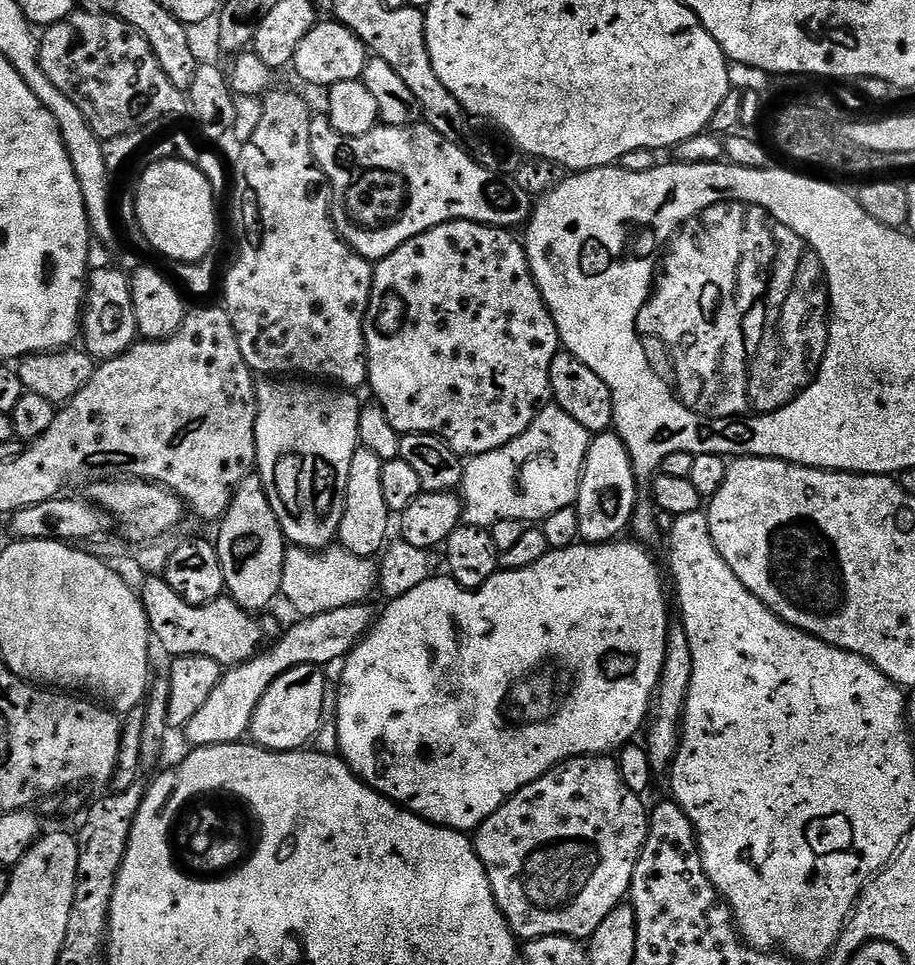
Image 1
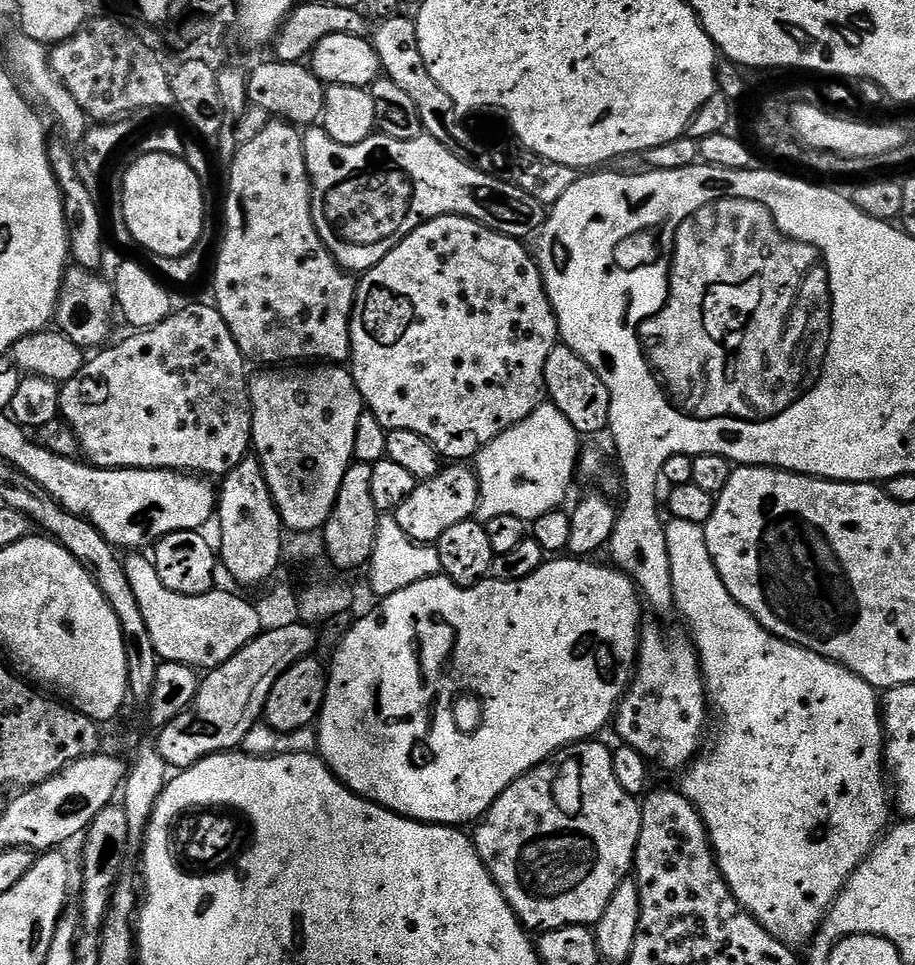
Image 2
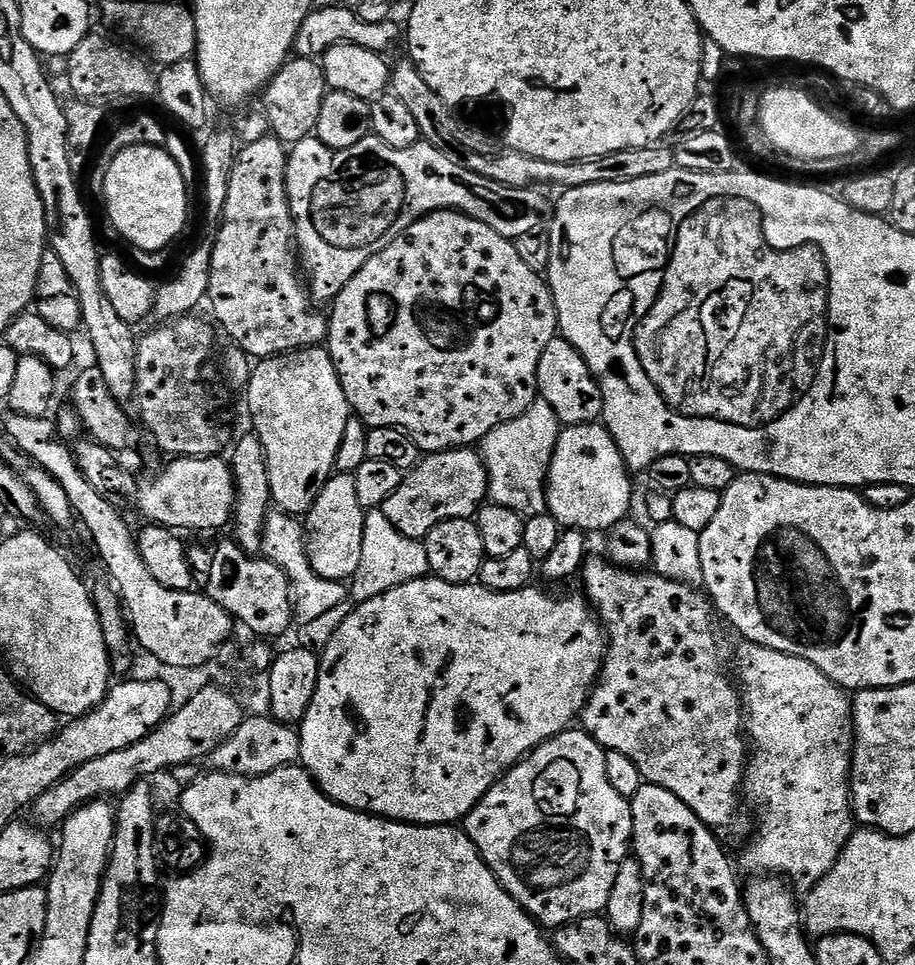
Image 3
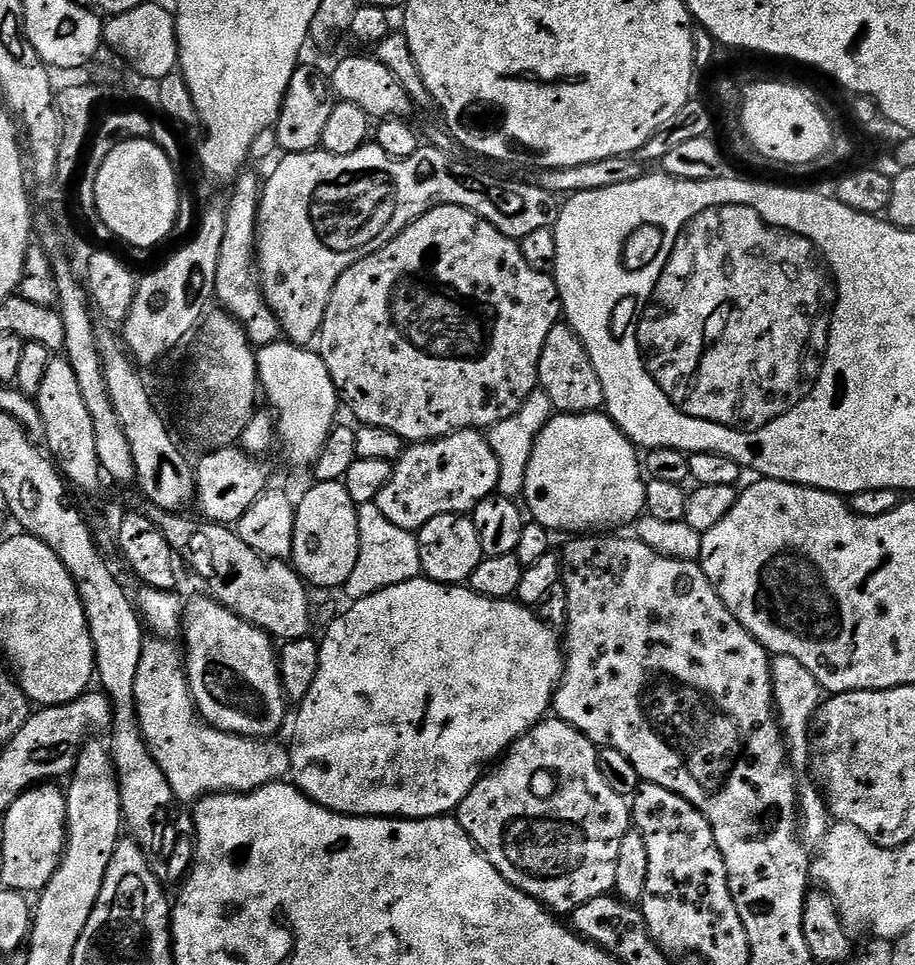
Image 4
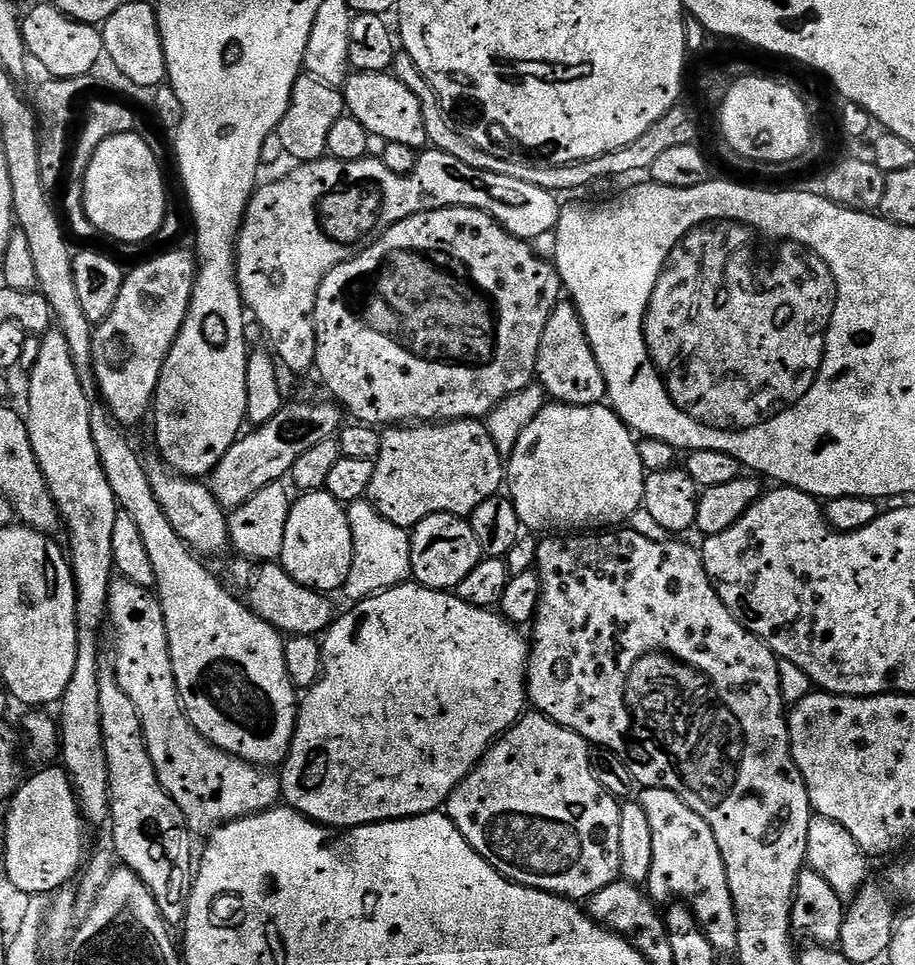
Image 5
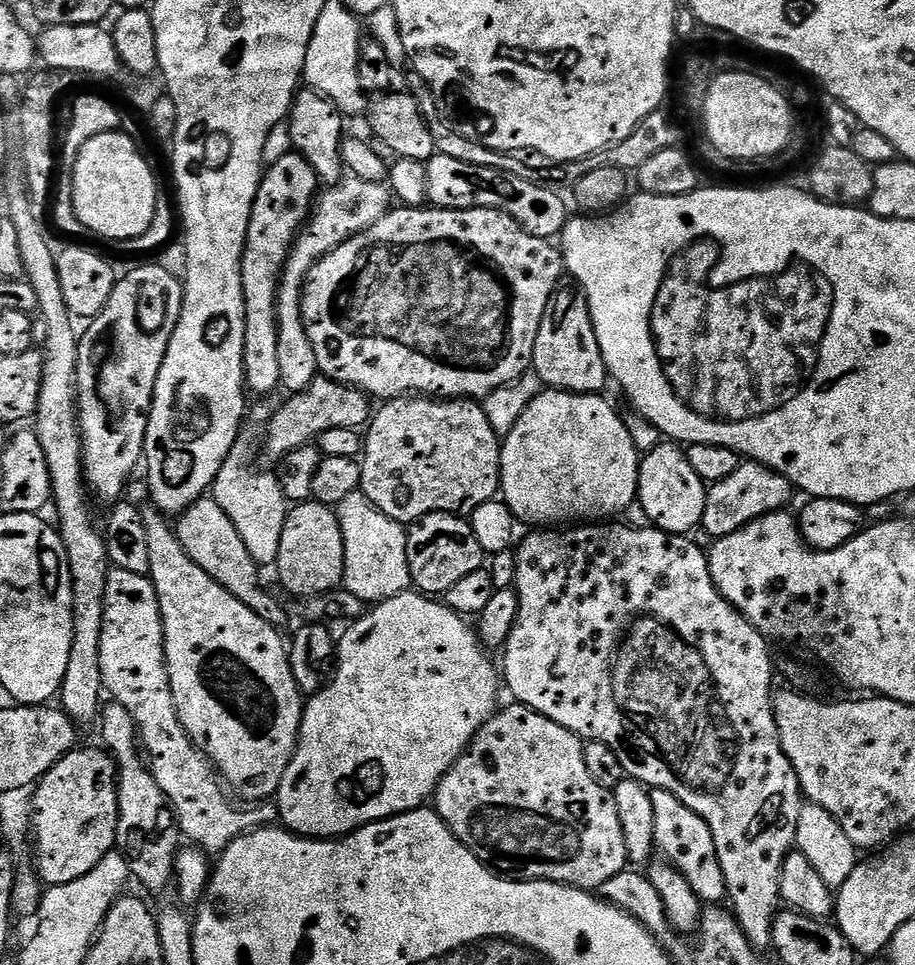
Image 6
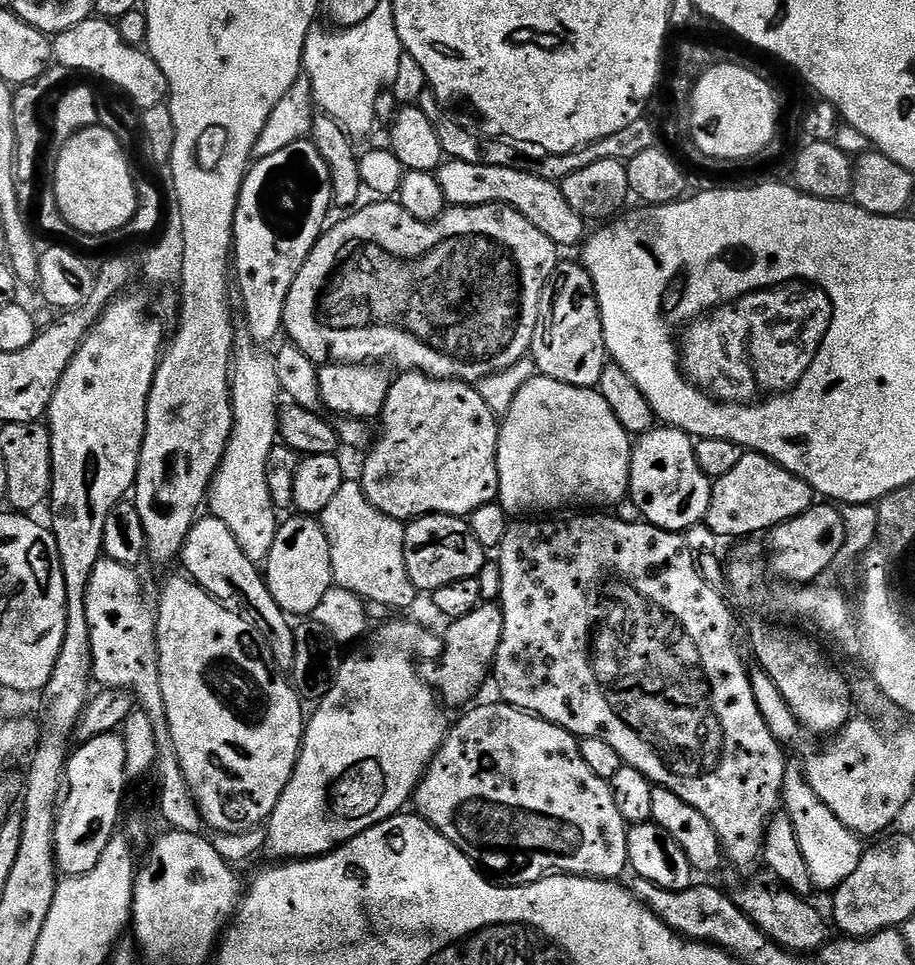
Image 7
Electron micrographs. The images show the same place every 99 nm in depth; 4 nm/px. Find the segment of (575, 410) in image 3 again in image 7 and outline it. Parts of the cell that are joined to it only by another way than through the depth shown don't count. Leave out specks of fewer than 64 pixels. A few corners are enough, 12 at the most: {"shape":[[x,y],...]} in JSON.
{"shape":[[557,263],[530,355],[539,375],[599,385],[609,354],[596,284]]}

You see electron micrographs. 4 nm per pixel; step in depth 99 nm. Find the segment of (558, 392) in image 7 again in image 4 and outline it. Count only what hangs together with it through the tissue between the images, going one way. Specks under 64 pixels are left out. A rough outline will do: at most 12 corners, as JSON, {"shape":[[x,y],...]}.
{"shape":[[603,411],[553,415],[527,515],[604,534],[646,512],[637,445]]}

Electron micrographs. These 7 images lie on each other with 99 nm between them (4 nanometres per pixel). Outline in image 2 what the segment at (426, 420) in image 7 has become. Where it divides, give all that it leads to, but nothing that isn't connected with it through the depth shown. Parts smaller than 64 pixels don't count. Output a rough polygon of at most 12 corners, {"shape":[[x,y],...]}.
{"shape":[[463,463],[421,480],[394,513],[409,540],[435,545],[481,507]]}

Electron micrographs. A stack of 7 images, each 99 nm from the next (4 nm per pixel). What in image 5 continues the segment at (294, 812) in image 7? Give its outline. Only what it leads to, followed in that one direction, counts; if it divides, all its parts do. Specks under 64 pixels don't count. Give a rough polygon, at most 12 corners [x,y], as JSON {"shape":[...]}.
{"shape":[[415,582],[323,633],[283,803],[443,809],[526,712],[530,644]]}

